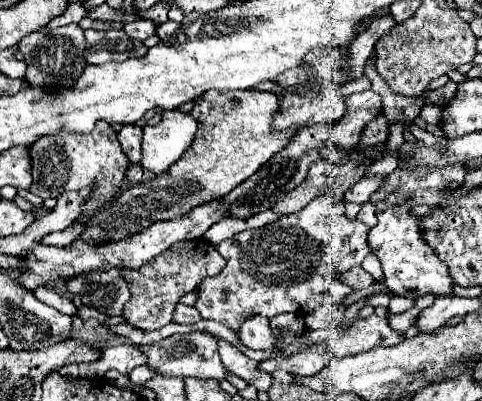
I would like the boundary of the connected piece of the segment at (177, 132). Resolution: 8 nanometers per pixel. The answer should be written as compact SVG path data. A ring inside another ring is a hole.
M164 110L156 126L142 128L142 168L160 176L168 172L186 148L192 144L198 120L180 110Z

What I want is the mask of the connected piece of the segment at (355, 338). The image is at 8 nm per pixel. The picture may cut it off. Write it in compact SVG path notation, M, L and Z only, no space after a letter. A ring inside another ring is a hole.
M376 314L356 320L338 340L332 348L334 358L346 358L356 356L362 352L368 352L378 346L396 346L402 342L402 336L396 334L388 326L388 318L380 318Z

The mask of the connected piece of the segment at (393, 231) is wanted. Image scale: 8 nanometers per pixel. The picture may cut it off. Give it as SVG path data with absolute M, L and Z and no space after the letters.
M388 208L378 214L378 224L368 234L368 244L376 252L384 270L384 284L390 294L406 296L416 300L424 294L434 296L452 296L452 280L448 276L448 268L438 260L434 250L424 244L418 230L418 218L410 216L408 208Z

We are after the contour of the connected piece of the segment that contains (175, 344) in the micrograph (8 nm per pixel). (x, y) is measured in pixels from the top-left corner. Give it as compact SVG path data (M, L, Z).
M190 332L190 334L172 334L156 344L140 346L146 354L146 366L158 376L178 376L178 378L214 378L226 380L226 368L218 366L218 346L212 334L208 332Z

